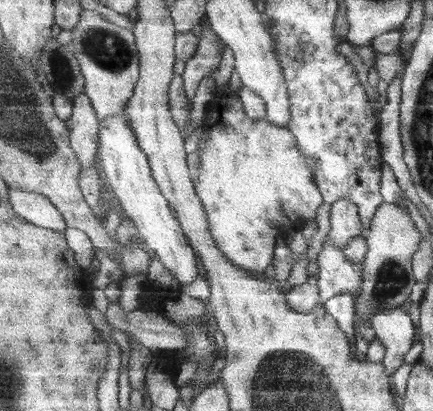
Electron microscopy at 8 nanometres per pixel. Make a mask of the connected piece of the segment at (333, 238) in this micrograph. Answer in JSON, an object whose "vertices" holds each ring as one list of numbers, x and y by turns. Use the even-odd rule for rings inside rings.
{"vertices":[[349,199,338,200,330,208,331,229,328,240,344,249,355,237,367,231,363,226,358,206]]}

